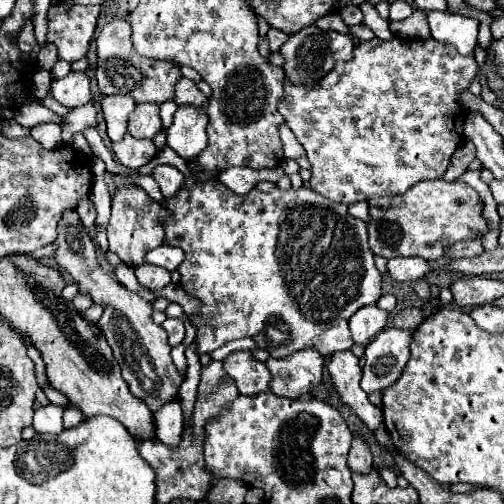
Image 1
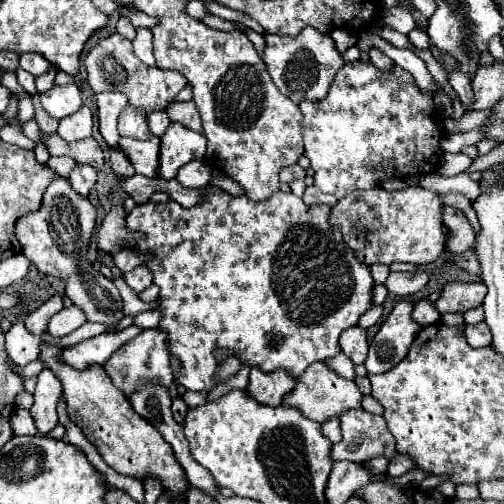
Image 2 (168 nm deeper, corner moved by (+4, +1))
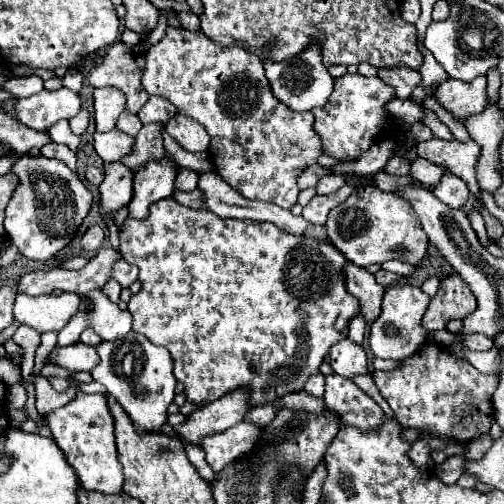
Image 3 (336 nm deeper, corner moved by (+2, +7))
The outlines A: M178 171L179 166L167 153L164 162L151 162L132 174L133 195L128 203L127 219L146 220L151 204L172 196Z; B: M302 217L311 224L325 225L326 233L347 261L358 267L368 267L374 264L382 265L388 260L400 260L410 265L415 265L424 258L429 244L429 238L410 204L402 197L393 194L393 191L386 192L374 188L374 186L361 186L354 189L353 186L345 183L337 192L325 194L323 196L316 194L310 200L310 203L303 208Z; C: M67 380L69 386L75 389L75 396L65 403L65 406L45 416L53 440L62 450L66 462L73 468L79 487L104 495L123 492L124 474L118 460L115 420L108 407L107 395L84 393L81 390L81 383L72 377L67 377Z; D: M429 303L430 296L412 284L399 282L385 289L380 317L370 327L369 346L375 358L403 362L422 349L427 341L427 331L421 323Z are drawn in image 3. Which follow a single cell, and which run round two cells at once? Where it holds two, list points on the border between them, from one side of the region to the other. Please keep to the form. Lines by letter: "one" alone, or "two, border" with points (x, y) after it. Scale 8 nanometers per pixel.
A: one
B: two, border (355, 189), (328, 213), (325, 224)
C: one
D: one

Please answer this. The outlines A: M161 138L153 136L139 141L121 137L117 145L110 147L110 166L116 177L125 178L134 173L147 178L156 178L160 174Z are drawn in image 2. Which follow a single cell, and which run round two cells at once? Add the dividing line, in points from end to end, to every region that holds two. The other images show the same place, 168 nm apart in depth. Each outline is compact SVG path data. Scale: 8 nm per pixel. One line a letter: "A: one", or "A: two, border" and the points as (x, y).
A: two, border (117, 144), (131, 161), (135, 172)

